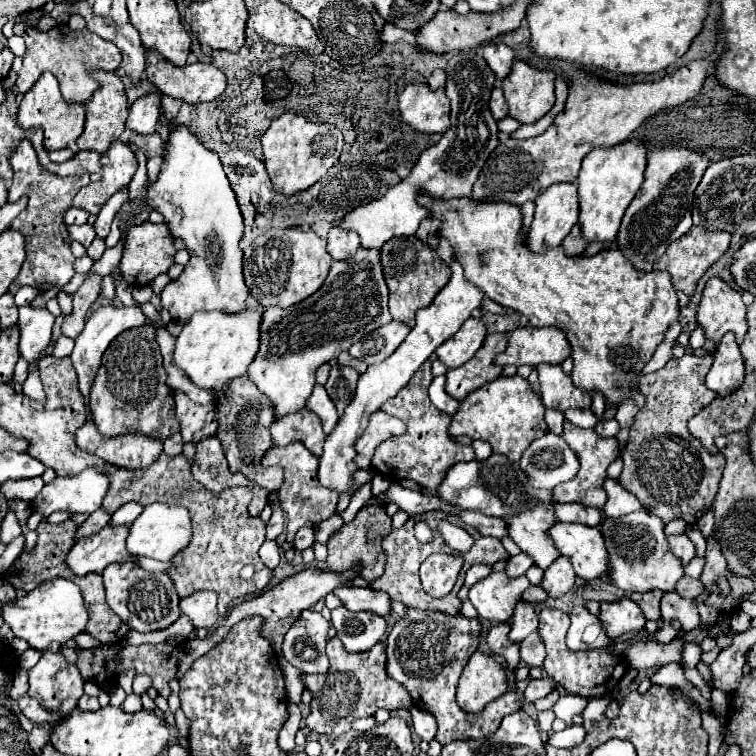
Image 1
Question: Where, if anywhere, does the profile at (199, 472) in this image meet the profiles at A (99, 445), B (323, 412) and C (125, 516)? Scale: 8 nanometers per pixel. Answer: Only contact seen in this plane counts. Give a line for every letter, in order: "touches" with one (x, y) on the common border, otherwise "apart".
A: apart
B: apart
C: apart

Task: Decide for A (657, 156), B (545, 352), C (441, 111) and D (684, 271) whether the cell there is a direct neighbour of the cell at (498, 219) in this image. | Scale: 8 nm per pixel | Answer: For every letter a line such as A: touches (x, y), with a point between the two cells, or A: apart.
A: touches (632, 262)
B: touches (560, 329)
C: apart
D: touches (670, 277)

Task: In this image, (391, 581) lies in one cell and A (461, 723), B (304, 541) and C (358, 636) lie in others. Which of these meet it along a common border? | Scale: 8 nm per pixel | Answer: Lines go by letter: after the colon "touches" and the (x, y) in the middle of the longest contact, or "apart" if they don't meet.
A: touches (434, 610)
B: apart
C: apart

